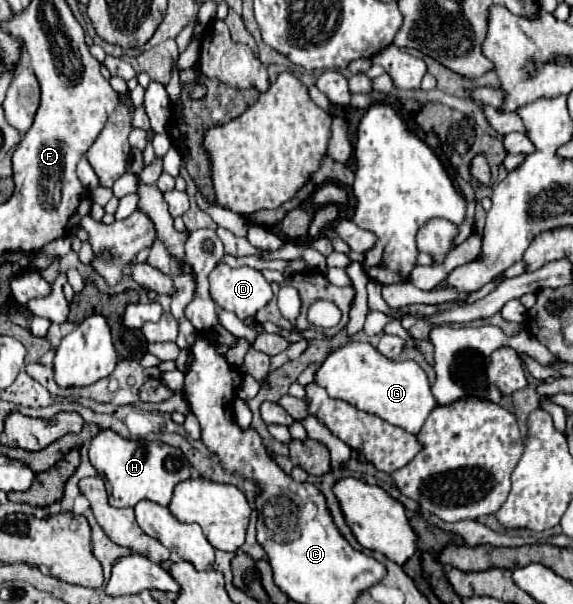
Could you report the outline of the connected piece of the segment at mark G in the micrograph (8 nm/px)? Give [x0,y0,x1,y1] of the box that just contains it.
[316,341,438,435]

